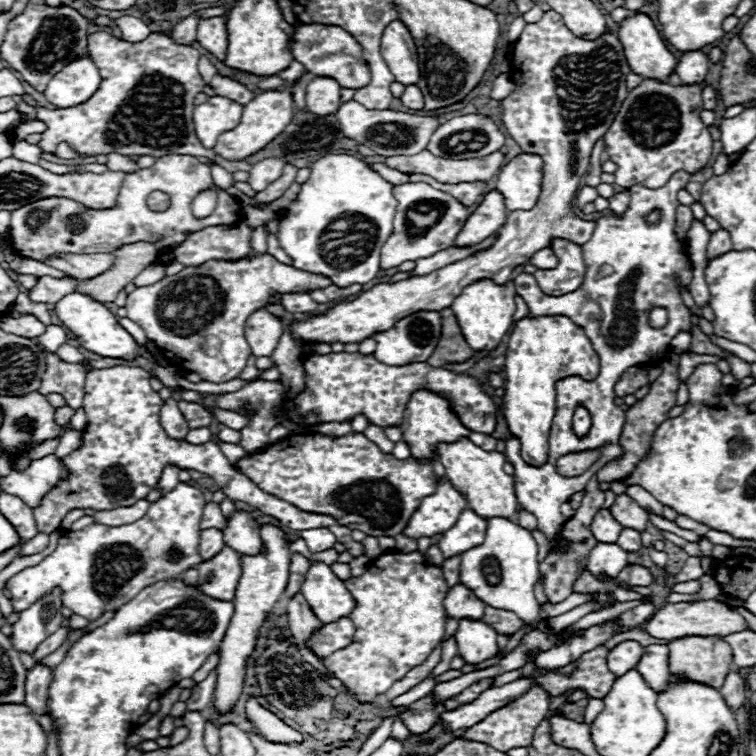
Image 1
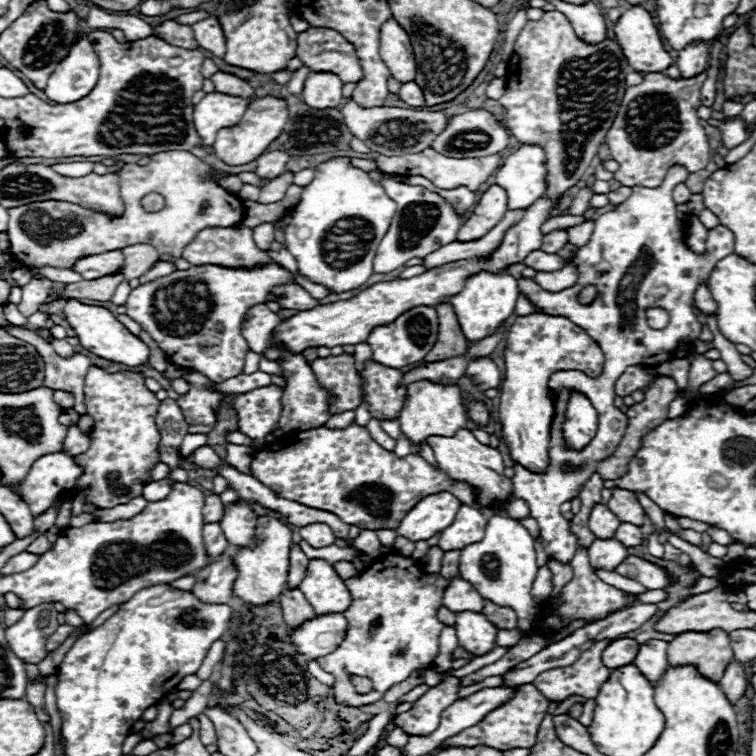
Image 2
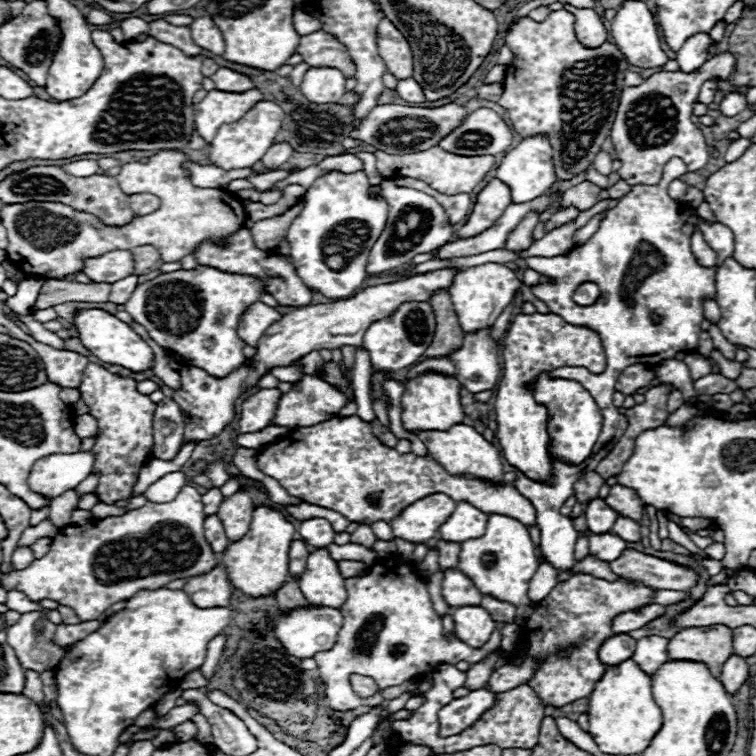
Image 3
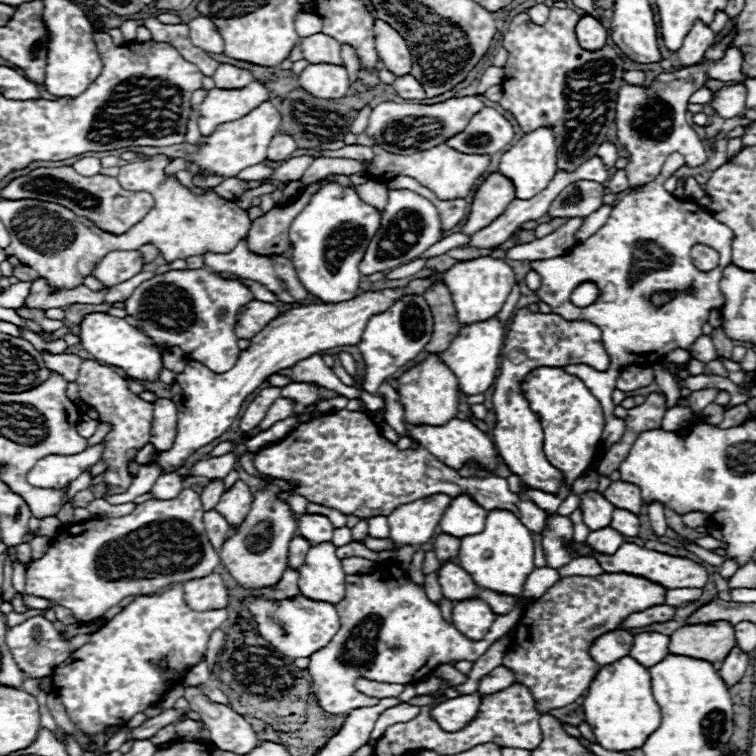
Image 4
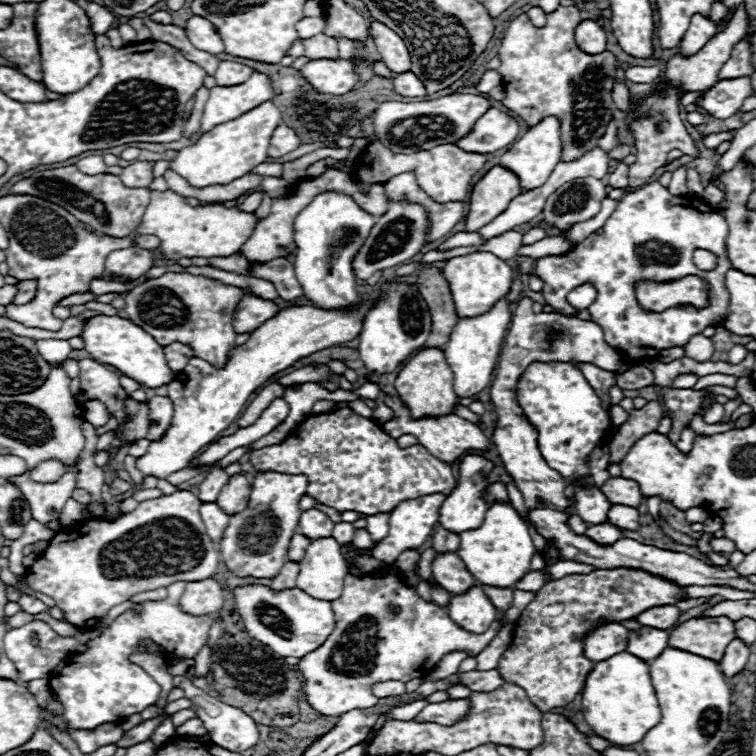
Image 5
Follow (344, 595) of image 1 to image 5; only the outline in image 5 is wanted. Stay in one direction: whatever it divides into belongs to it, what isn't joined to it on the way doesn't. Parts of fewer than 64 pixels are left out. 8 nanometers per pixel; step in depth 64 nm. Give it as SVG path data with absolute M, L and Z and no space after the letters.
M318 538L306 548L304 560L300 560L300 572L296 586L318 600L336 600L344 588L344 576L348 564L342 556L342 546L332 538Z

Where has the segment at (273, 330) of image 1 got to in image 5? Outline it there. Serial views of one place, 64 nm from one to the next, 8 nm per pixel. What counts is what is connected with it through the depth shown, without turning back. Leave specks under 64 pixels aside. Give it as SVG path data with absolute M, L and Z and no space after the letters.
M244 292L240 304L236 306L236 316L232 320L236 332L242 334L242 332L254 332L276 314L278 314L278 306L272 300L264 300L260 296Z

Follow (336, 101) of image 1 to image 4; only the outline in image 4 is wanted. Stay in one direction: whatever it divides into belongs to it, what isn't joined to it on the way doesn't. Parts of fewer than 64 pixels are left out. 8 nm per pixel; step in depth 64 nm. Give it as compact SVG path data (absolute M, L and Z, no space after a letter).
M308 64L300 74L300 84L318 98L342 98L350 88L350 78L344 66L338 64Z

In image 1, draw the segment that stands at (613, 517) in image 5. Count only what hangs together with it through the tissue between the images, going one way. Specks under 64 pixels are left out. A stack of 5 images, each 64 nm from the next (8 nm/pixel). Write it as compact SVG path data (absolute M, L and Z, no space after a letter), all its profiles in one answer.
M622 528L616 544L620 544L626 552L636 552L642 548L642 540L640 540L640 532L636 532L634 528Z

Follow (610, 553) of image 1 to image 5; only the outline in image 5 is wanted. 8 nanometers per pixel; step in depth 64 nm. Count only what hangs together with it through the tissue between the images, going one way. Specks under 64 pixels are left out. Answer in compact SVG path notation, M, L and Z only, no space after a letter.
M610 522L588 524L586 526L586 536L592 538L594 542L598 542L598 544L614 544L616 540L622 538L622 530L616 528L614 524L610 524Z

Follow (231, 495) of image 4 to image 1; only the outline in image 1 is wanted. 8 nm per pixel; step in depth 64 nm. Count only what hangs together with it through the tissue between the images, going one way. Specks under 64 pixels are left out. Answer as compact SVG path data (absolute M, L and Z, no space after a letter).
M236 510L230 520L226 520L224 542L240 554L258 554L262 550L260 526L244 510Z

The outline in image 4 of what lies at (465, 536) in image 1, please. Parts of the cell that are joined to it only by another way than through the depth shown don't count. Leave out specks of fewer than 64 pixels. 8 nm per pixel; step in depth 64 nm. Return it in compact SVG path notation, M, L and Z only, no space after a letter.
M460 494L452 498L450 506L446 508L440 520L440 530L456 538L478 534L484 530L486 514L488 512L474 498L470 498L468 494Z

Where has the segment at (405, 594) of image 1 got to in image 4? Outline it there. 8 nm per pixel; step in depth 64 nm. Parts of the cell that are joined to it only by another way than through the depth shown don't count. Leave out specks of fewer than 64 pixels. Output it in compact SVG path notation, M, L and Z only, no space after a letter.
M380 564L374 574L362 574L362 576L346 576L346 596L336 604L338 616L340 616L340 630L336 636L320 648L320 652L314 652L310 656L308 672L312 676L312 694L318 702L318 706L328 714L348 714L354 708L372 706L378 704L378 698L364 696L362 692L354 690L354 682L358 678L376 680L376 682L396 682L396 684L408 684L414 680L424 678L424 674L432 674L440 664L449 663L450 660L478 660L492 642L496 642L500 636L504 636L510 628L514 628L522 616L522 602L516 600L516 608L504 616L496 616L488 636L484 640L468 640L462 632L456 630L454 624L446 622L442 618L440 608L426 598L426 592L416 586L404 570L400 570L394 564Z

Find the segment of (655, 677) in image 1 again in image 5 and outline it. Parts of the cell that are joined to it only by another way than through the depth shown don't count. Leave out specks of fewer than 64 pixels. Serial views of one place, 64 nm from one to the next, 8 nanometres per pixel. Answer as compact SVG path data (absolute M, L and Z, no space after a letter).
M642 626L640 630L630 630L628 634L630 634L628 652L632 652L634 656L640 656L646 662L654 660L668 646L668 632L666 630Z

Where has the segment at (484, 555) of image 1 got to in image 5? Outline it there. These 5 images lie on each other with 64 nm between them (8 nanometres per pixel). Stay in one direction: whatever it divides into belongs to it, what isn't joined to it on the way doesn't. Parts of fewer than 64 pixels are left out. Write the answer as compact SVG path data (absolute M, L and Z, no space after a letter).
M494 502L488 508L484 516L484 524L480 524L480 528L460 534L458 556L464 560L468 572L472 572L472 576L480 584L488 584L488 586L512 588L516 580L520 580L524 574L530 572L530 560L534 552L536 548L528 534L526 522L518 516L518 512L508 502Z

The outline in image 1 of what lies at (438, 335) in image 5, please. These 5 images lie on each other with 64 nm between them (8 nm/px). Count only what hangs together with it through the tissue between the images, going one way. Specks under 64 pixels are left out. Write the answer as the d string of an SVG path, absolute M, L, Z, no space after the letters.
M444 308L444 310L440 310L440 318L442 318L444 332L440 334L440 344L436 346L436 352L432 352L432 356L428 358L428 364L434 368L440 368L448 362L468 360L474 354L474 350L466 344L454 312L450 308L448 310Z

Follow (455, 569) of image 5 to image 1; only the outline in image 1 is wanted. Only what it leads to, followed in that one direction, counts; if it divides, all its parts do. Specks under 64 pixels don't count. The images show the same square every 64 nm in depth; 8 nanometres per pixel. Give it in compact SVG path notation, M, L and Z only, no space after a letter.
M456 584L448 590L448 596L444 598L446 614L452 618L472 618L482 620L484 616L484 602L464 584Z

